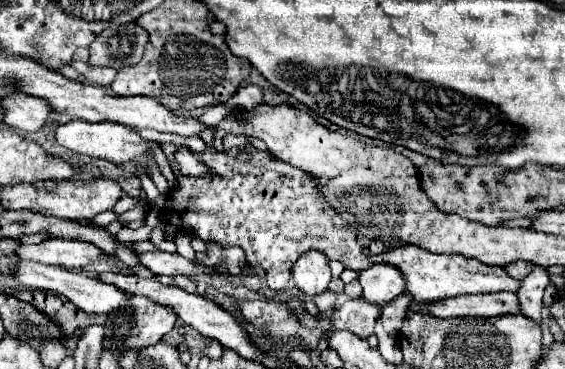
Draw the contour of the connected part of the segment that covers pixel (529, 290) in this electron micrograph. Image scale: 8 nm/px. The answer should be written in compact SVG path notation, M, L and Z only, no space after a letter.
M535 266L535 270L523 280L521 288L517 290L517 300L521 306L521 314L527 318L541 322L541 310L543 310L543 290L549 284L549 274L545 268Z

